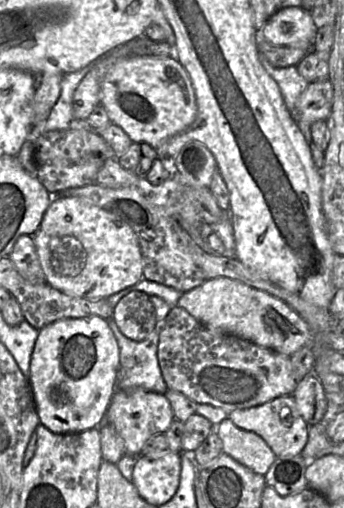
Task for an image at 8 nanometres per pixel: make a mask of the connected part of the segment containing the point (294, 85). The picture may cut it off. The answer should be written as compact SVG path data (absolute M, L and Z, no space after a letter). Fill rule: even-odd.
M263 53L259 59L269 75L277 82L288 110L294 111L296 103L309 82L298 72L297 65L273 66Z

